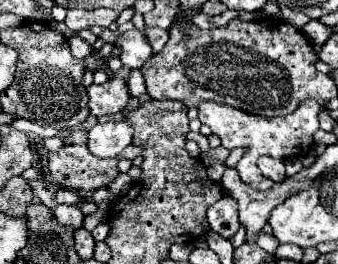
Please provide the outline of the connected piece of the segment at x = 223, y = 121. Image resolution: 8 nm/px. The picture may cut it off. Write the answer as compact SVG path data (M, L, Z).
M314 99L302 101L296 107L296 111L286 117L272 117L272 119L250 115L250 113L244 113L230 105L222 105L222 103L214 103L214 101L202 101L202 105L198 105L198 111L200 111L198 119L204 125L208 125L212 129L212 133L216 133L222 139L222 147L228 147L228 149L244 147L246 149L244 157L236 165L236 171L246 185L252 185L258 191L266 191L272 187L272 181L268 177L264 177L256 165L258 157L270 155L274 159L284 159L288 153L308 153L314 143L312 135L320 127L318 125L320 105Z

